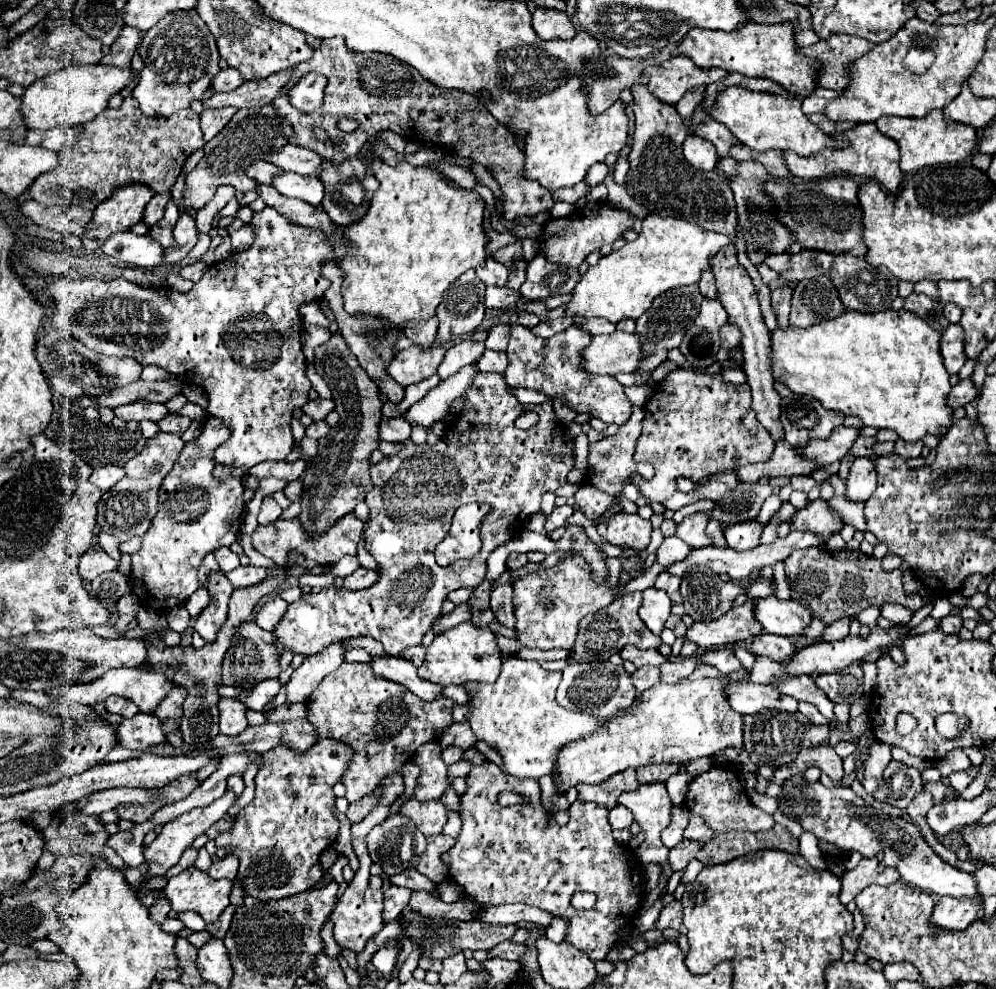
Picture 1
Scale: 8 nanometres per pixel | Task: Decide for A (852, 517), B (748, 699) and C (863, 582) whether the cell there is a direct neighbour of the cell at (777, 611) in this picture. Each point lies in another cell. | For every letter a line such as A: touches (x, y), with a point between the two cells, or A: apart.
A: apart
B: apart
C: touches (802, 606)

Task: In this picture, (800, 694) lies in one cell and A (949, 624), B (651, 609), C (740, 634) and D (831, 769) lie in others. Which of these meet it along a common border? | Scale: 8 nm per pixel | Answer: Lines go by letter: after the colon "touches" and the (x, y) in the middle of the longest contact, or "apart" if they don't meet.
A: apart
B: apart
C: apart
D: apart

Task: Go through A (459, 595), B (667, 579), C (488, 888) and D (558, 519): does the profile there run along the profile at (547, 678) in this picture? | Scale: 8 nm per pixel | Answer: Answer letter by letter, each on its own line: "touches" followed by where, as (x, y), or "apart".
A: apart
B: apart
C: touches (516, 776)
D: apart

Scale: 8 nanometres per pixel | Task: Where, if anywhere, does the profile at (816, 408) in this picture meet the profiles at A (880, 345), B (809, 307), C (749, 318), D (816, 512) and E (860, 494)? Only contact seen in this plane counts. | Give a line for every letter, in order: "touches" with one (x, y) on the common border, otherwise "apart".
A: touches (820, 403)
B: apart
C: touches (780, 419)
D: apart
E: apart

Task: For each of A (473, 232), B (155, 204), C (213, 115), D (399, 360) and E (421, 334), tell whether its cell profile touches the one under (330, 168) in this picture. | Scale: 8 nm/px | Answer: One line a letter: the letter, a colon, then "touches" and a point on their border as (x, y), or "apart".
A: touches (370, 197)
B: apart
C: apart
D: apart
E: apart

